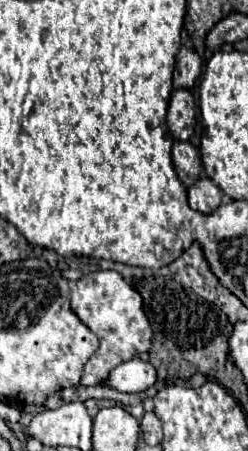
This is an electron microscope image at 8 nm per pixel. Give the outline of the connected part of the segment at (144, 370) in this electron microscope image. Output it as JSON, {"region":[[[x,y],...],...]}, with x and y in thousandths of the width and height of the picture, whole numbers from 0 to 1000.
{"region":[[[532,794],[468,812],[419,843],[427,856],[476,869],[581,869],[605,856],[621,856],[621,847],[629,847],[621,812],[605,812],[605,803],[581,803],[565,794]]]}

